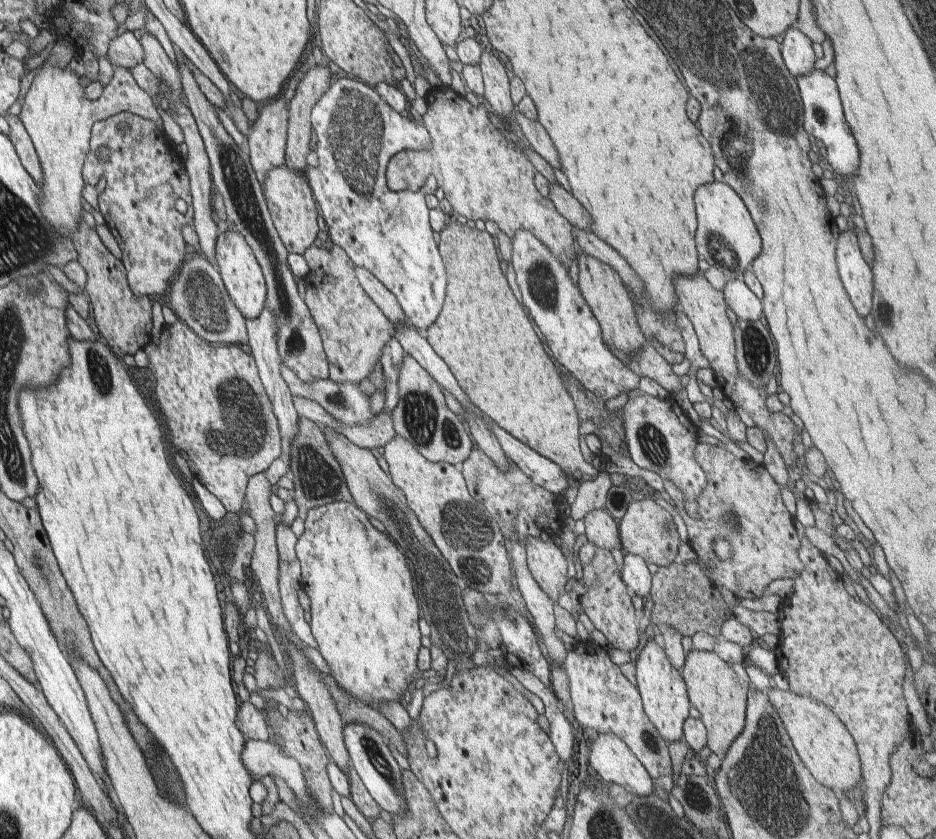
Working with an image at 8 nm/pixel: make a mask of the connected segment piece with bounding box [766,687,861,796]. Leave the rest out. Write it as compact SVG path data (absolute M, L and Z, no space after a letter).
M779 687L770 689L766 693L770 704L784 723L796 752L809 768L811 775L821 785L832 789L837 796L843 796L845 790L848 792L859 786L861 760L855 740L832 709L814 697L796 694Z

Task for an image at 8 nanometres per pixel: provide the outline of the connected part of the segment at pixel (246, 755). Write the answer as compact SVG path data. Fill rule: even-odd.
M275 736L270 741L245 741L241 759L254 778L280 776L293 790L298 802L302 802L304 806L309 803L307 784L300 763L282 752Z

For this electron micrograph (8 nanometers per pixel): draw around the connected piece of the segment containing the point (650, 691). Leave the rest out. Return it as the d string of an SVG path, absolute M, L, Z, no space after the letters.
M650 639L636 660L636 680L643 707L656 730L666 742L674 742L683 738L683 726L690 716L690 701L685 678L668 658L664 647Z

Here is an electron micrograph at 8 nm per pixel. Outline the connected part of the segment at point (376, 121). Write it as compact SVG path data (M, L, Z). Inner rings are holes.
M340 78L330 85L327 93L314 105L311 125L316 134L315 150L319 166L308 167L306 179L318 202L322 216L329 228L331 245L341 246L356 267L367 268L376 278L394 293L400 306L414 328L424 332L441 313L447 293L447 268L434 240L429 222L431 209L426 205L426 194L434 194L438 188L437 178L431 175L417 192L395 192L388 189L385 170L389 160L400 151L430 151L432 141L425 124L409 120L396 112L375 91L362 81Z

